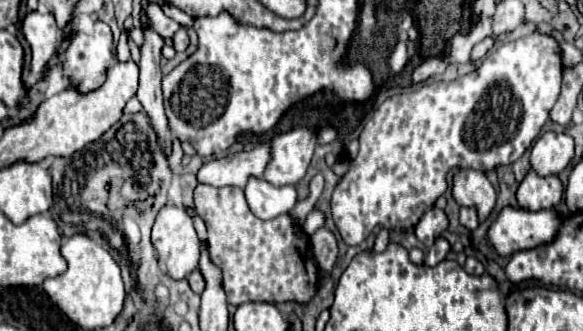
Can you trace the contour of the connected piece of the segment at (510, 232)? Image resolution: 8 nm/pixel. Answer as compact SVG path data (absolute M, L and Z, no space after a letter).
M505 206L499 216L495 218L495 222L489 226L487 230L487 240L491 244L491 248L495 250L495 254L499 256L509 256L513 252L519 250L527 250L527 248L535 248L541 244L547 244L553 240L553 236L557 234L557 228L561 224L561 218L557 212L551 210L539 210L539 212L531 212L525 208L513 208L513 206Z

